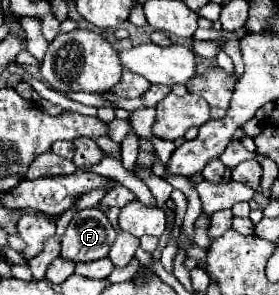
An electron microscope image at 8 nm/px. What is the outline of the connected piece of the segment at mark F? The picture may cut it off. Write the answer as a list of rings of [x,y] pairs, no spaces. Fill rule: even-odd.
[[[82,209],[72,217],[62,237],[62,257],[74,263],[98,261],[108,255],[114,241],[116,231],[106,213],[100,209]]]

